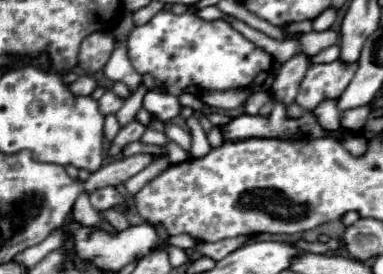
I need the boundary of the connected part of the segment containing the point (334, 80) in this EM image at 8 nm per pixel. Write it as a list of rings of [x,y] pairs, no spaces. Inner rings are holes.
[[[344,61],[311,64],[300,85],[296,103],[306,111],[312,111],[322,99],[340,97],[340,93],[344,93],[344,89],[352,81],[356,69],[358,63],[344,63]]]

